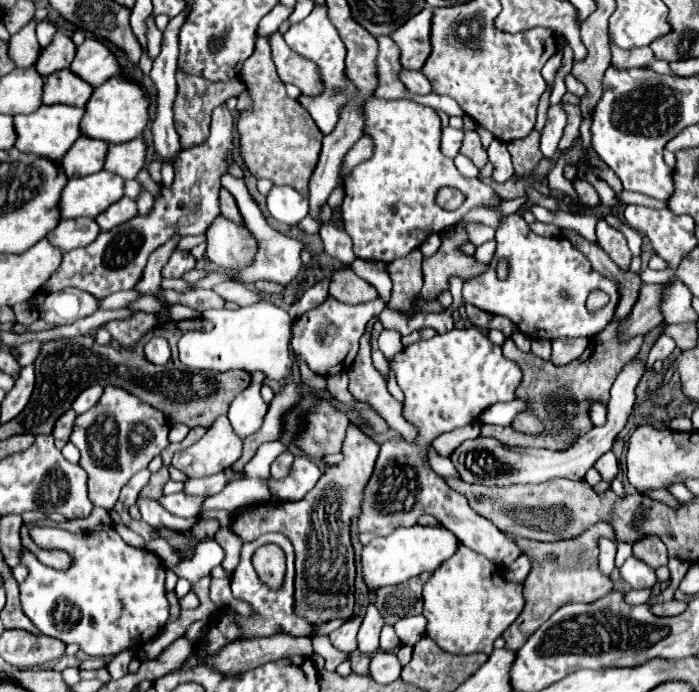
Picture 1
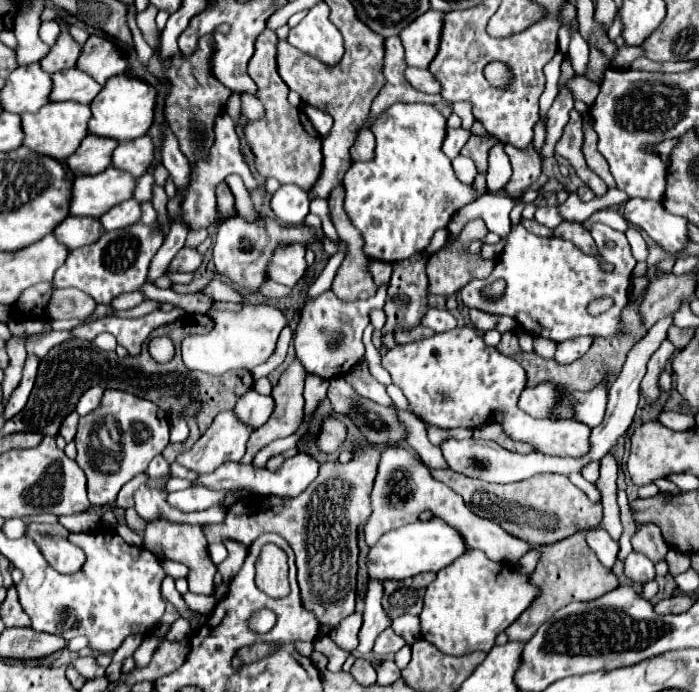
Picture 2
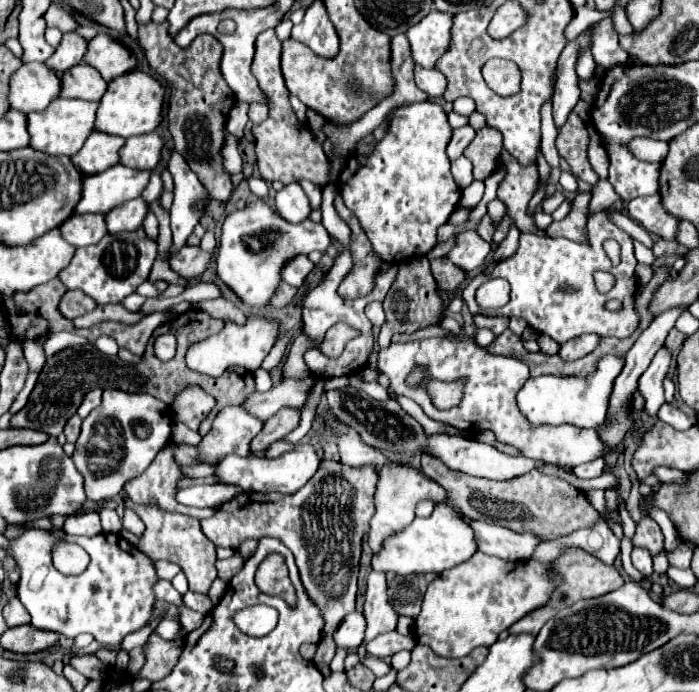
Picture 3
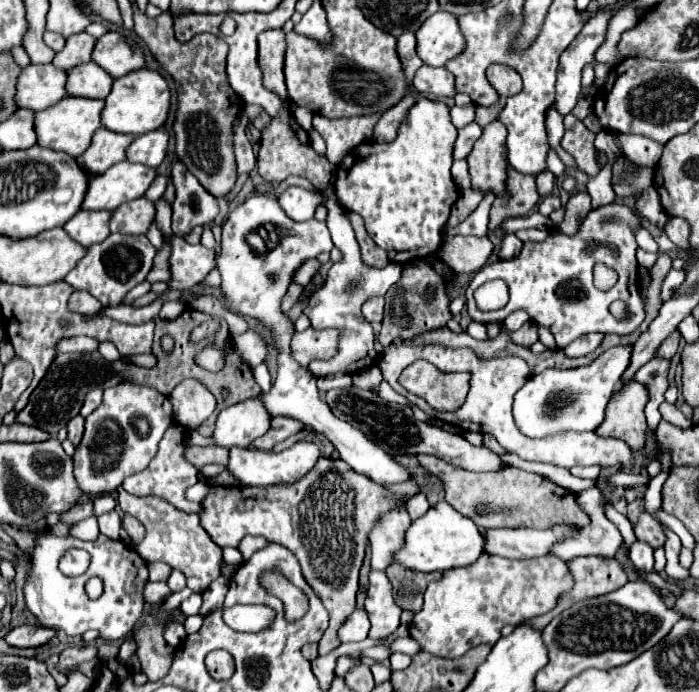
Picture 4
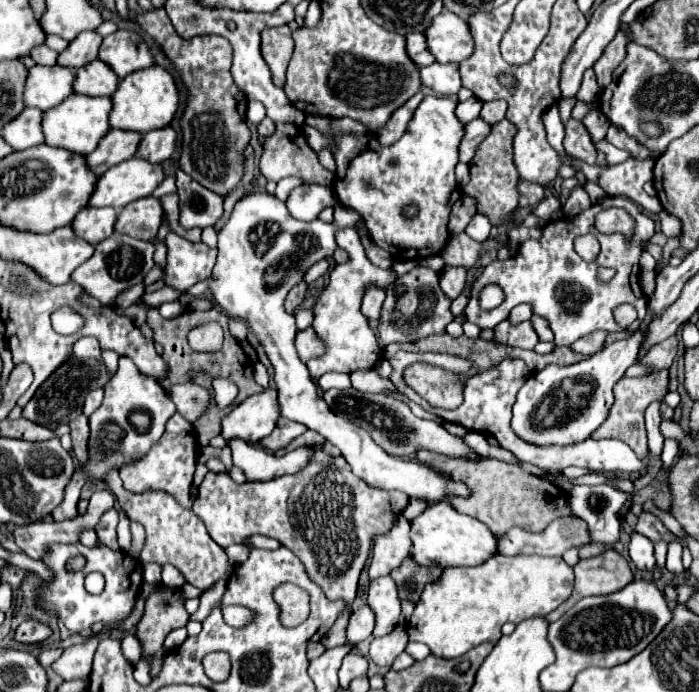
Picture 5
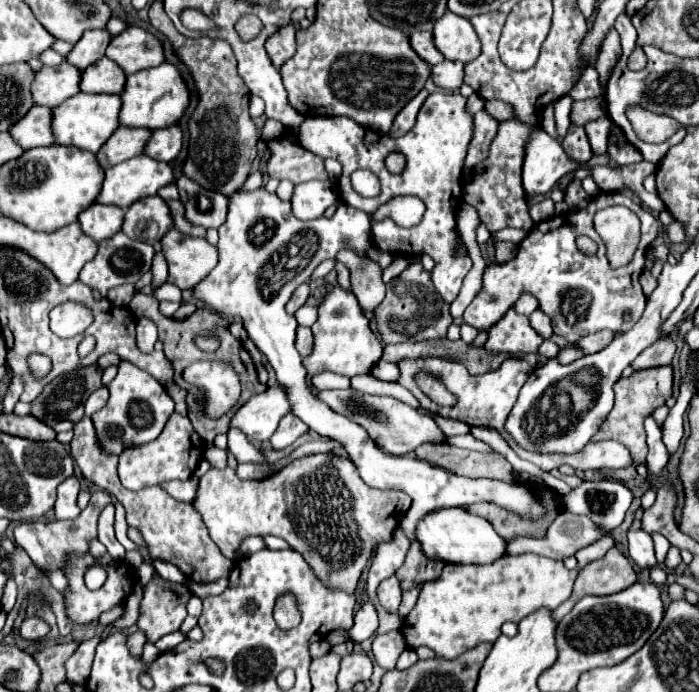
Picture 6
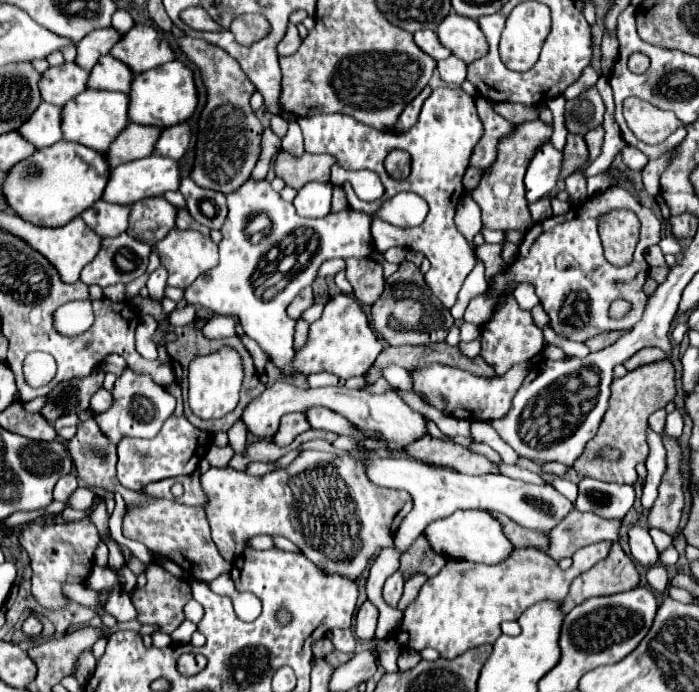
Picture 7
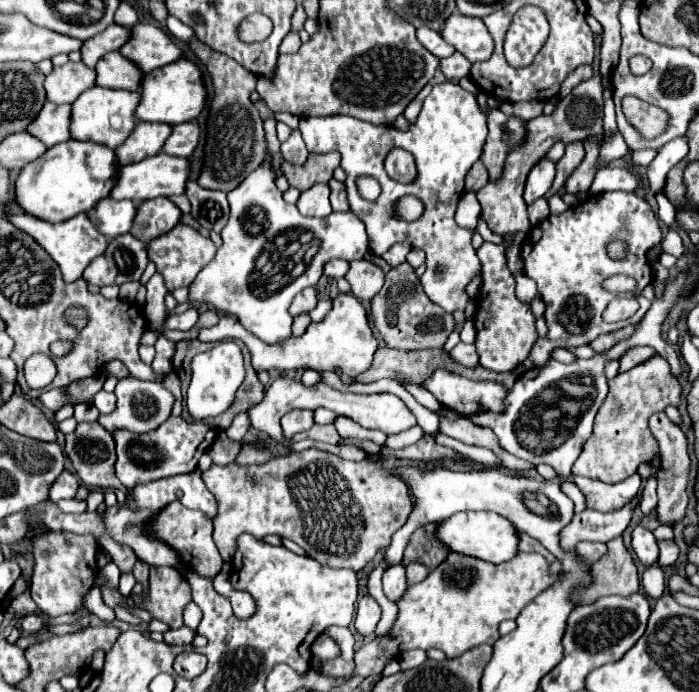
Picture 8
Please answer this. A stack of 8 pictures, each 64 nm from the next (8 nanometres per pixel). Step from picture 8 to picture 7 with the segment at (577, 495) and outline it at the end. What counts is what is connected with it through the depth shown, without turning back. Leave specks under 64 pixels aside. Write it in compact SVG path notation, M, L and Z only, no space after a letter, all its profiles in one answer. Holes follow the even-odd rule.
M556 478L554 482L552 482L564 496L568 496L568 498L576 498L576 492L578 492L578 486L576 484L572 484L572 482L568 482L568 480L564 480L564 478Z

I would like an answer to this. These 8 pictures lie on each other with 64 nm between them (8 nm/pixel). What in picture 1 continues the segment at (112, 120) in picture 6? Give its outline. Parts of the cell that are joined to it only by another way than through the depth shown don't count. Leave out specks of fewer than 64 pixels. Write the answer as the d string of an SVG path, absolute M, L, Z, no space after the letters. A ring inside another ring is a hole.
M52 104L52 106L40 106L36 112L26 114L26 116L16 116L14 118L14 130L16 130L16 142L14 148L20 152L30 152L48 160L60 160L64 152L74 144L74 140L80 136L80 118L84 114L84 108L74 108L66 104Z

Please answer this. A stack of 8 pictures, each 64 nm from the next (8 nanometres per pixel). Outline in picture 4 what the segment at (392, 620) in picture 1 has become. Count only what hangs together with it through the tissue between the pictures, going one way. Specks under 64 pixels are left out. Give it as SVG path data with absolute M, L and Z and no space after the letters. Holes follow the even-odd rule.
M388 566L386 576L392 584L392 596L396 604L402 610L408 610L412 614L420 612L422 608L422 596L428 584L428 574L418 574L418 572L408 572L404 568Z

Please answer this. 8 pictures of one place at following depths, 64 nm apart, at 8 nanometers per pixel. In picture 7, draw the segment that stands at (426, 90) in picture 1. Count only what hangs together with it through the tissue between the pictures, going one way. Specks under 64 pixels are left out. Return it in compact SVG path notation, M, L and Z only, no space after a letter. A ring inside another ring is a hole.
M456 56L440 60L436 68L440 72L440 80L450 86L460 86L466 80L466 64Z

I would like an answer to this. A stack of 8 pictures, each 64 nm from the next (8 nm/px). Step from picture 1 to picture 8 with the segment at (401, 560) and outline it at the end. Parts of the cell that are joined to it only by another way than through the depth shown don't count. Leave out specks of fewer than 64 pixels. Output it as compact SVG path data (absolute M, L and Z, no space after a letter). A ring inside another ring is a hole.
M458 512L456 516L440 522L436 526L436 540L444 544L450 552L472 556L484 562L500 564L510 560L518 552L518 538L516 538L516 526L494 512Z

